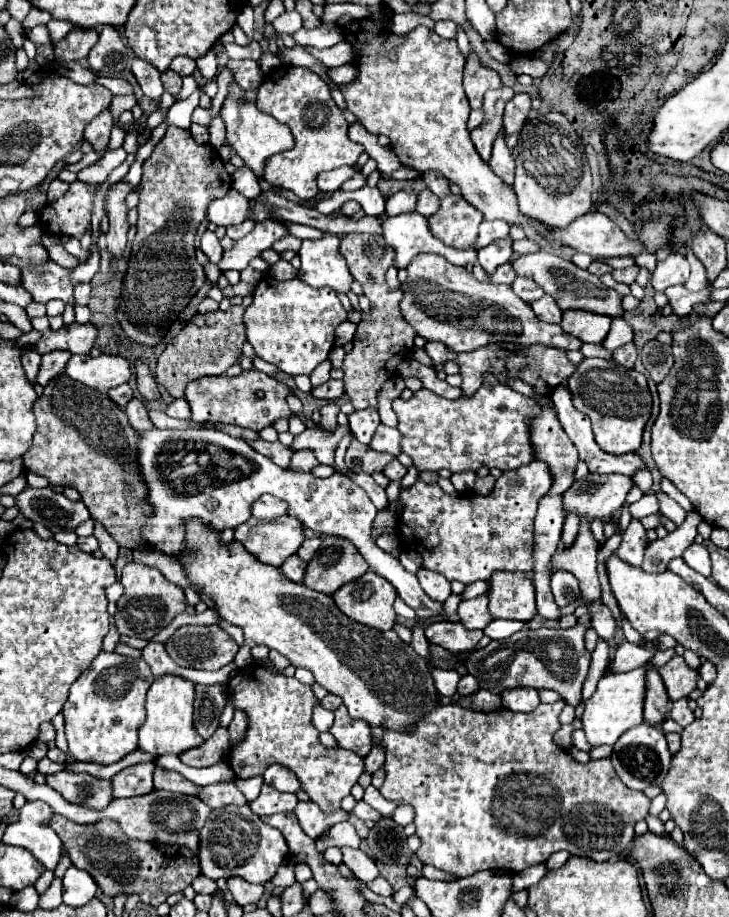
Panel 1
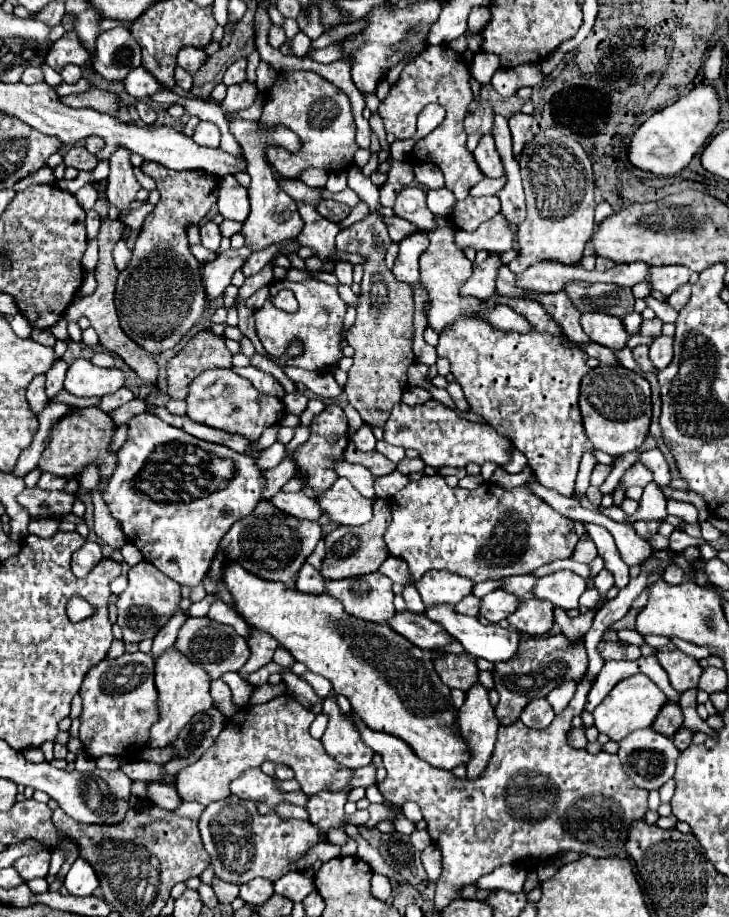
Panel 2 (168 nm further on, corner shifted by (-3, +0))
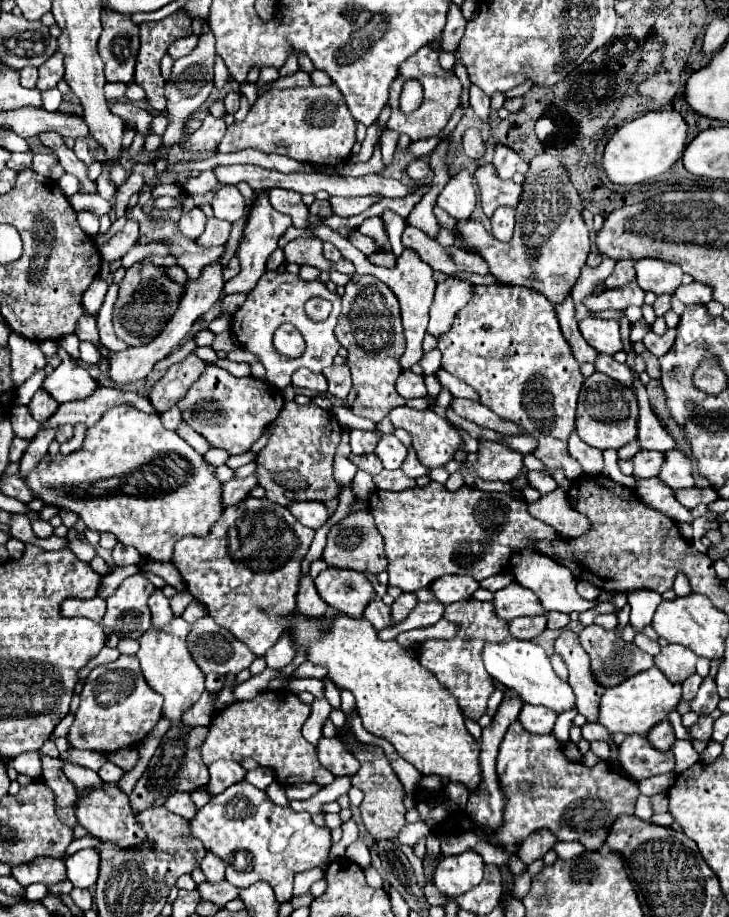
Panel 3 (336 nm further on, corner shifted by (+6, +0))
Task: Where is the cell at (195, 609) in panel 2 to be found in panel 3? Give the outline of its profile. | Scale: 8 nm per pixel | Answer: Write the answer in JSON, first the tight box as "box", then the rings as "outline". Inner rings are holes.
{"box":[137,616,205,722],"outline":[[[181,616],[173,618],[173,622],[169,626],[165,626],[163,630],[155,630],[149,628],[141,638],[141,648],[137,652],[137,658],[141,662],[141,670],[143,676],[147,680],[147,684],[163,696],[163,718],[167,718],[169,722],[179,722],[183,718],[183,712],[187,708],[191,708],[201,694],[205,692],[205,674],[197,668],[197,664],[193,662],[189,650],[187,650],[187,632],[191,630],[191,624],[185,622]]]}

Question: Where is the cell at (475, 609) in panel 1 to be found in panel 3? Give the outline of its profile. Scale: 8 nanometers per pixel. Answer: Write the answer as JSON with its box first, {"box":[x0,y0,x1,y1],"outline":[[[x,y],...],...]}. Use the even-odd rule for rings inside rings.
{"box":[491,584,543,622],"outline":[[[509,584],[501,590],[497,590],[491,604],[495,608],[495,616],[499,616],[501,620],[507,620],[507,622],[517,616],[543,614],[543,608],[541,608],[541,602],[537,600],[537,596],[531,590],[521,588],[519,584]]]}

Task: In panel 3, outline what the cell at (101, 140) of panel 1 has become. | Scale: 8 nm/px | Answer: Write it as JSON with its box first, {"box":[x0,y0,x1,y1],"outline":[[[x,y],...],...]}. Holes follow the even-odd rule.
{"box":[73,136,105,166],"outline":[[[91,136],[77,138],[73,150],[75,150],[77,158],[83,160],[87,166],[89,166],[91,162],[95,162],[95,160],[99,160],[99,162],[105,160],[105,152],[103,152],[103,148],[101,148],[101,146],[91,138]]]}

